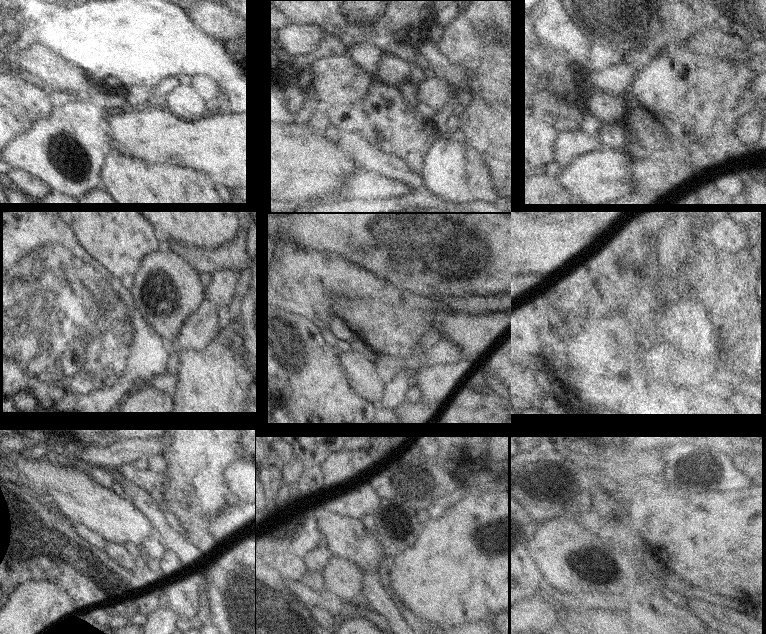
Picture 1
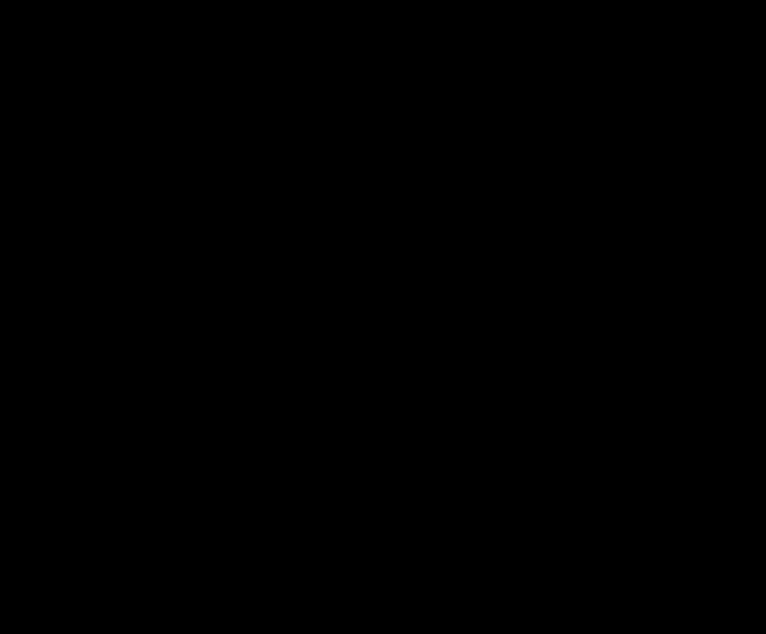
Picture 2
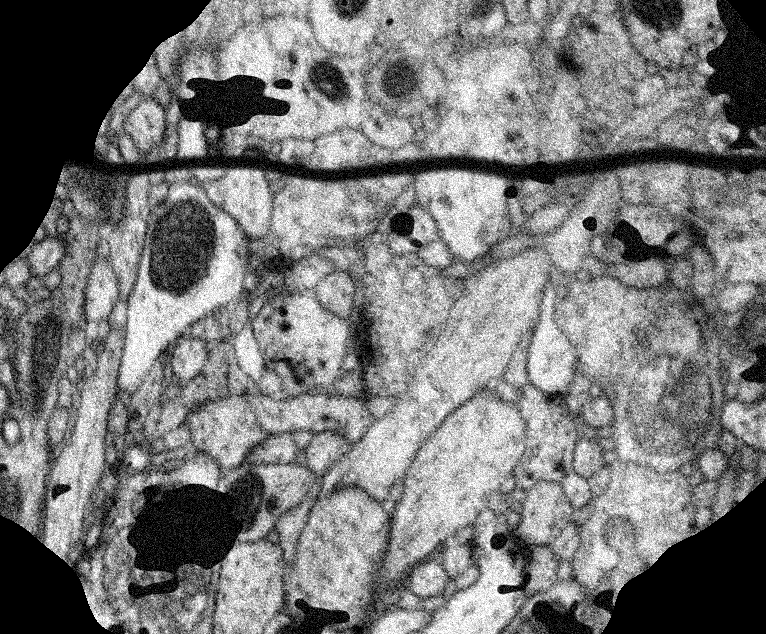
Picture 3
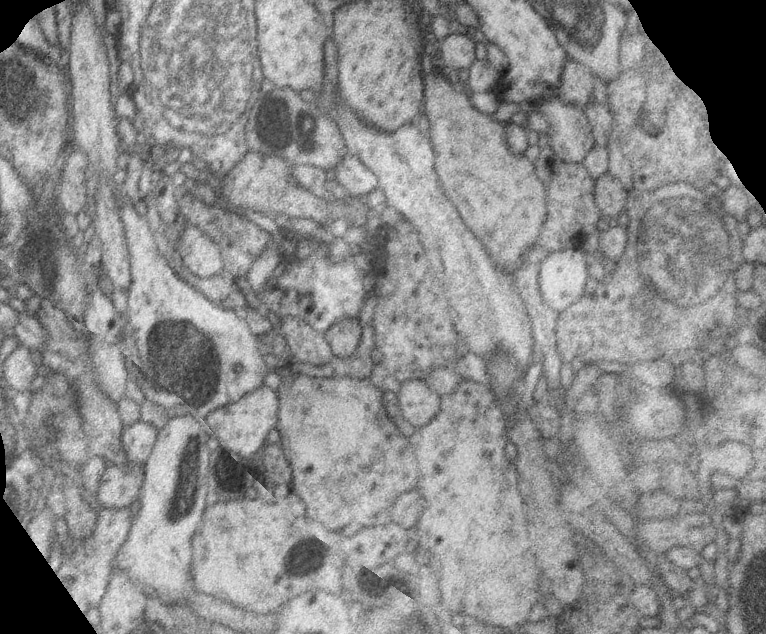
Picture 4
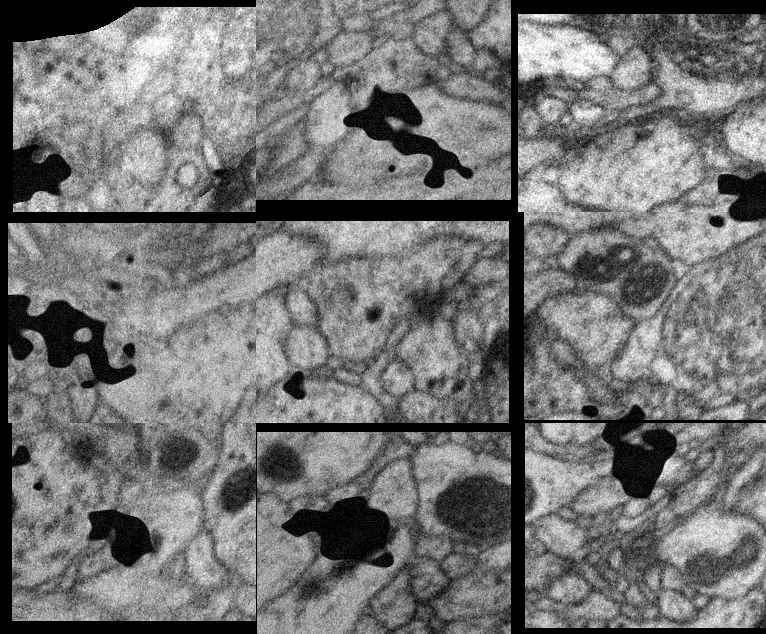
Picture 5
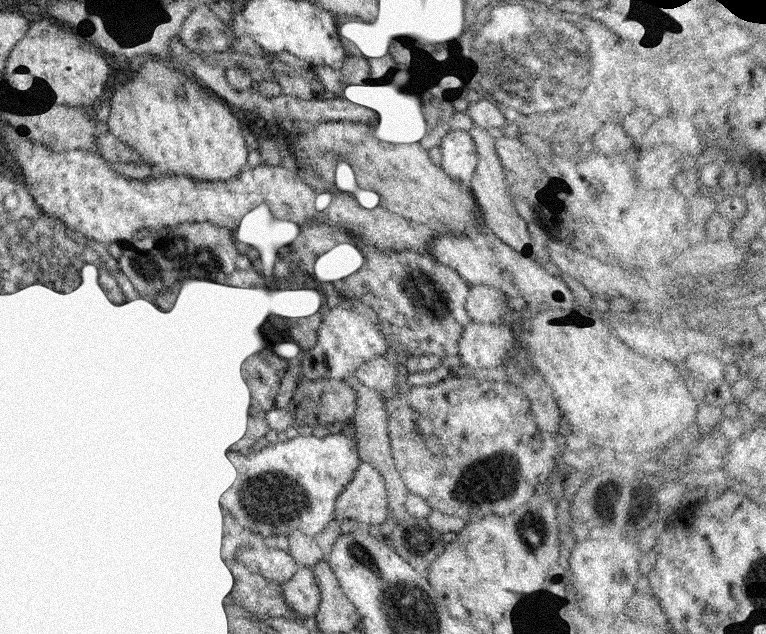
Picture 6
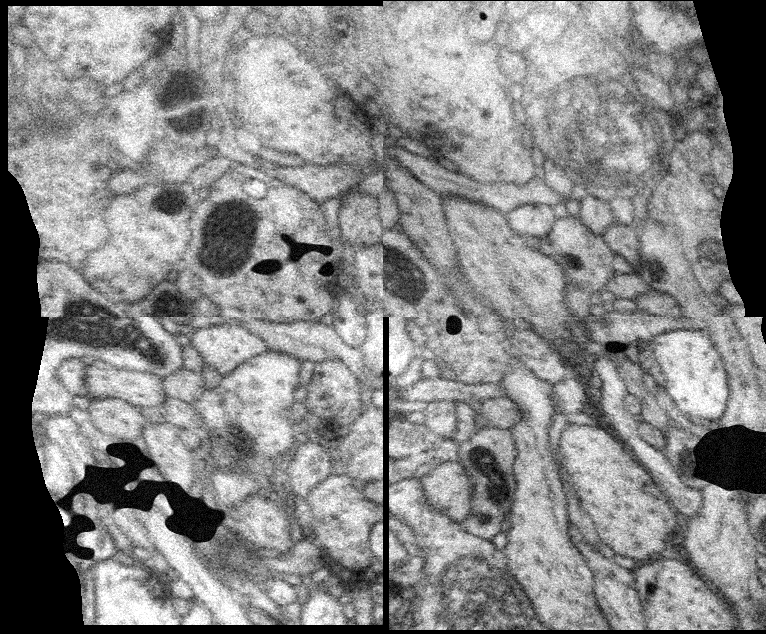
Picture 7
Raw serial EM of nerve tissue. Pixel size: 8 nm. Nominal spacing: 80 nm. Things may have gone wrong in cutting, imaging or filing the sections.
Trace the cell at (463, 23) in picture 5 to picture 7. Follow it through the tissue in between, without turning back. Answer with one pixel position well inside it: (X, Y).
(663, 308)

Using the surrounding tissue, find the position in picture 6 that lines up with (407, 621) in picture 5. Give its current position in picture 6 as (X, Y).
(319, 631)

